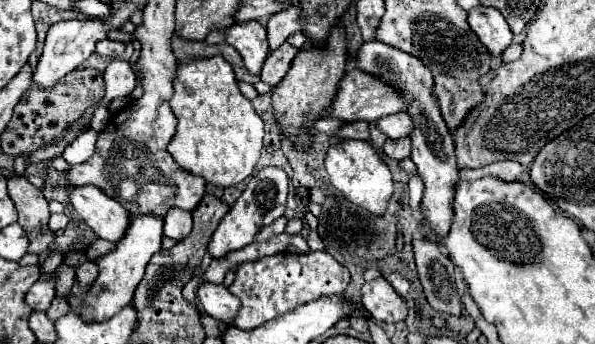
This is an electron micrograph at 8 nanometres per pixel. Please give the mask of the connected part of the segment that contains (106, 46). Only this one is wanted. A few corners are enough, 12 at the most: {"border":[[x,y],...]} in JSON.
{"border":[[103,41],[95,53],[119,57],[127,45],[123,41]]}

